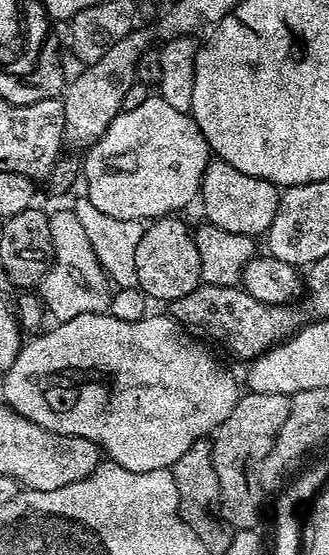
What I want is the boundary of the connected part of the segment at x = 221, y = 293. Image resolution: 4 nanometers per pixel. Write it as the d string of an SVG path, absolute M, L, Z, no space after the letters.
M201 283L200 287L190 290L190 294L171 301L170 308L172 319L183 324L185 329L196 334L204 331L209 341L217 340L226 351L233 352L243 362L251 362L276 344L281 344L302 324L292 304L258 302L258 298L240 286L227 288Z

